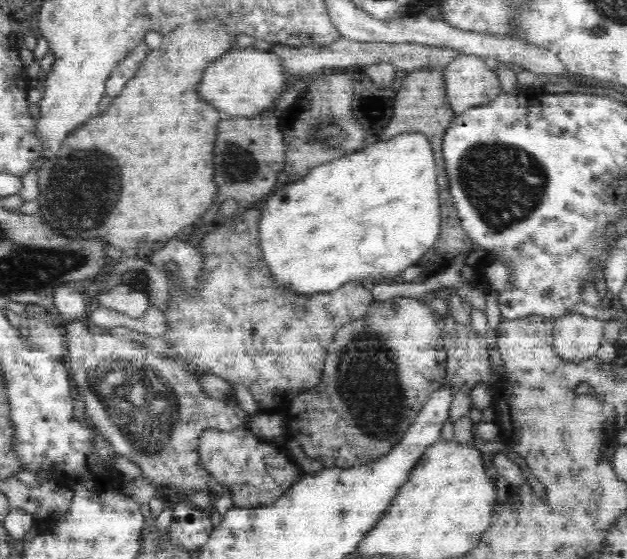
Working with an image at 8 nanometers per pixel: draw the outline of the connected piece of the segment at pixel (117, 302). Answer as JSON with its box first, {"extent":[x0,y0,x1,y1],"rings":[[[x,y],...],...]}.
{"extent":[97,282,149,313],"rings":[[[122,282],[115,285],[113,289],[106,290],[103,295],[97,294],[97,299],[101,307],[109,307],[109,310],[119,311],[119,313],[137,313],[137,307],[149,308],[147,292],[138,288],[138,285],[129,285]]]}

